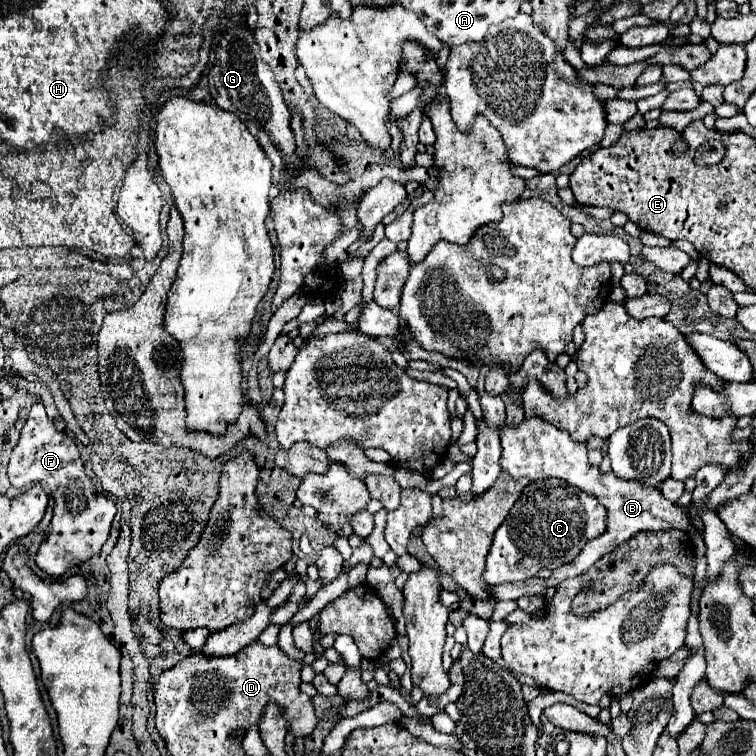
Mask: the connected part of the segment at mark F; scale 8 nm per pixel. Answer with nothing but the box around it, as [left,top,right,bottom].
[6,403,116,577]

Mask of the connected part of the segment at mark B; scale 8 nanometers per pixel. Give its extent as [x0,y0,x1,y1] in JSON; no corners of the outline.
[490,417,692,601]

